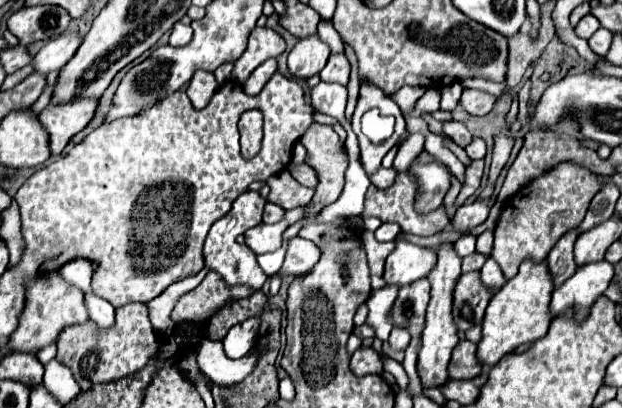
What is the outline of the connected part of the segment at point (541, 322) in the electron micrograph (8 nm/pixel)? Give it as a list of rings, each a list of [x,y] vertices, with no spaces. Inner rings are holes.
[[[524,261],[516,277],[506,281],[506,285],[490,299],[484,321],[482,339],[478,343],[476,357],[482,365],[496,365],[504,355],[512,353],[518,345],[534,343],[548,333],[550,313],[548,303],[552,295],[552,279],[546,263]]]

